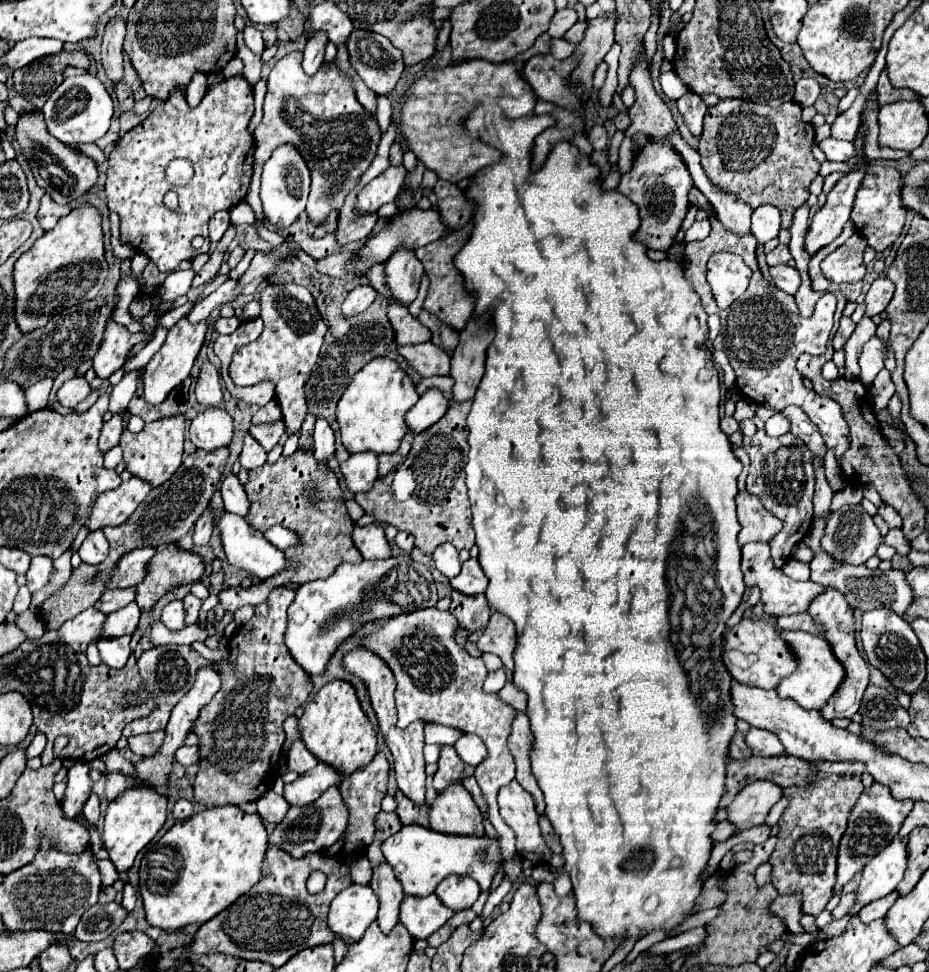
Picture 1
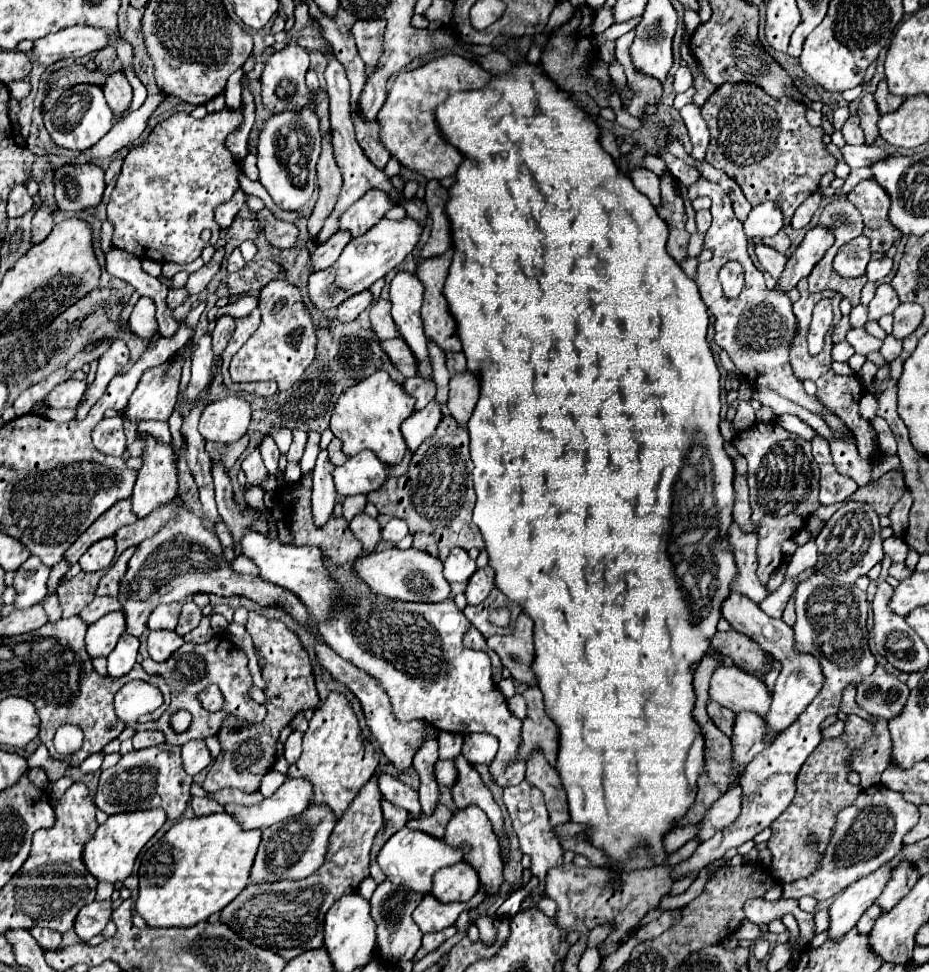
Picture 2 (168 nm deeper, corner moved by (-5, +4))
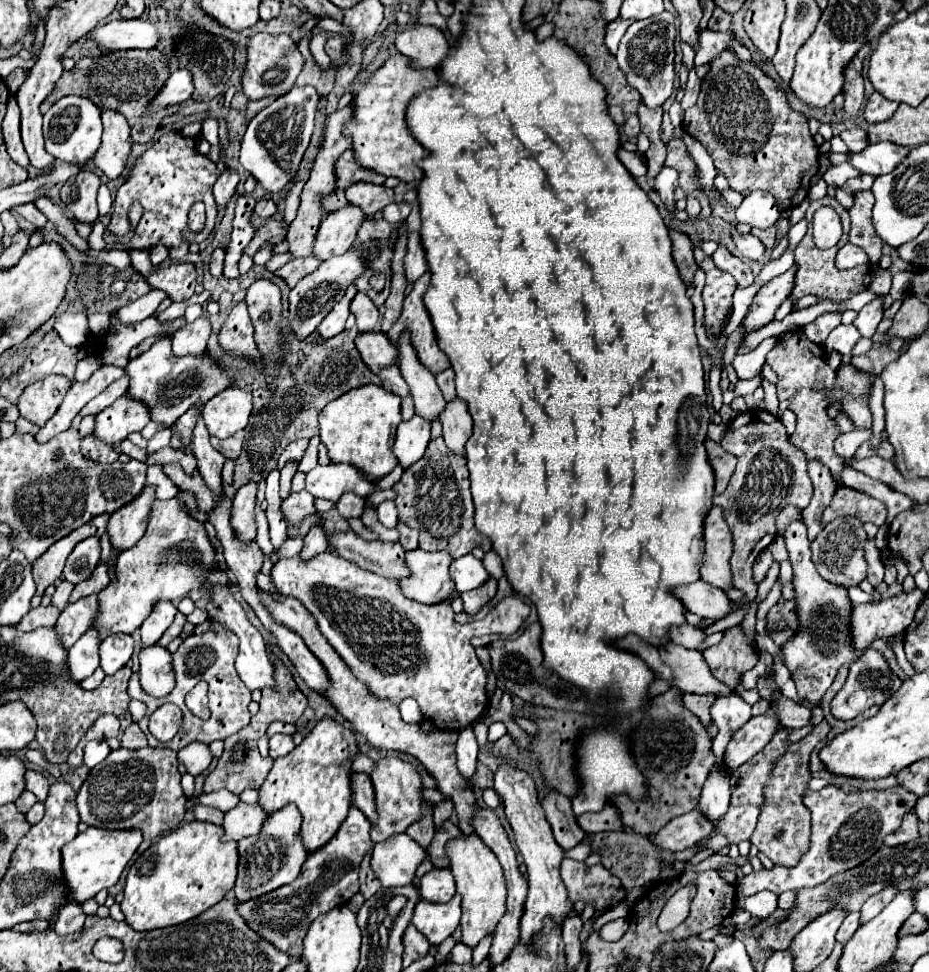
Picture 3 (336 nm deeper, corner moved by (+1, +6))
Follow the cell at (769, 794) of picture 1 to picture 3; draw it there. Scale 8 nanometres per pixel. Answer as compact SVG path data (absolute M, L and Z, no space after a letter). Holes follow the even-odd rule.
M699 809L689 811L687 815L671 819L653 839L653 843L661 849L683 851L713 831L711 819L707 819Z

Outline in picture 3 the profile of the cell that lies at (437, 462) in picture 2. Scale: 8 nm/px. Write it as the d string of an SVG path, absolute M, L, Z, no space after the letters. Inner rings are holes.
M437 437L429 443L423 459L405 469L393 491L397 493L395 505L399 509L399 521L419 531L419 547L423 551L447 551L455 559L467 555L473 547L491 551L489 539L483 537L473 523L467 459L463 455L455 455L443 443L443 437Z

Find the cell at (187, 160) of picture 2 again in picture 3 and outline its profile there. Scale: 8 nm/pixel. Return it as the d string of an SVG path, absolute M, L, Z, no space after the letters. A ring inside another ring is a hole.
M169 131L165 133L153 147L149 147L141 157L137 157L135 165L131 167L129 177L125 183L117 189L115 201L113 201L113 213L109 217L109 223L103 227L103 223L93 225L93 233L89 235L89 245L95 251L103 249L151 249L157 245L163 247L179 247L179 243L203 243L213 227L217 217L217 207L213 201L213 185L219 179L219 169L207 155L197 153L197 139L185 137L181 131ZM203 201L207 207L207 221L205 229L201 233L191 233L187 227L187 215L191 207ZM133 203L139 203L143 207L143 215L135 227L131 227L129 221L129 209ZM109 229L113 235L123 237L121 243L105 243L103 233ZM133 231L131 237L127 237Z

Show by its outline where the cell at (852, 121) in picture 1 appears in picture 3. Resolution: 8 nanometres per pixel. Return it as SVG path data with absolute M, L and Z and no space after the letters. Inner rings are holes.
M855 127L855 129L847 129L847 131L843 131L839 137L845 141L845 145L849 147L851 153L855 153L855 151L863 151L865 145L867 145L867 133L865 133L863 129L857 129L857 127Z

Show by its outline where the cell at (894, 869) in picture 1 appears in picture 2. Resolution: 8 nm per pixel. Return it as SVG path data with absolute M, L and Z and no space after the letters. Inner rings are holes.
M885 865L875 873L855 881L835 897L829 907L829 941L839 941L843 935L849 933L849 929L857 925L861 913L865 913L865 909L873 905L873 901L881 895L889 877L891 869Z

